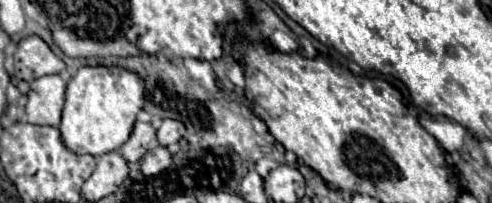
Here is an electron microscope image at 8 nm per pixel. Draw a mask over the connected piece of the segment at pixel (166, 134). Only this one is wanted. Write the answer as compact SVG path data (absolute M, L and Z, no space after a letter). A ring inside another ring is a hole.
M165 119L163 125L157 129L157 141L165 147L177 143L185 135L185 125L175 119Z

